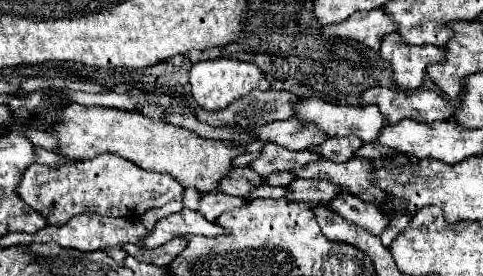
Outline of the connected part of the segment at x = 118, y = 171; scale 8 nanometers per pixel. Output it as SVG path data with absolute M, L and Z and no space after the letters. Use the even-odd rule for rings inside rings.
M99 154L79 164L45 166L33 164L25 170L19 184L19 196L37 212L49 218L49 224L63 226L77 214L95 212L101 216L135 216L149 208L165 206L171 200L181 200L183 186L169 174L147 172L117 154Z

